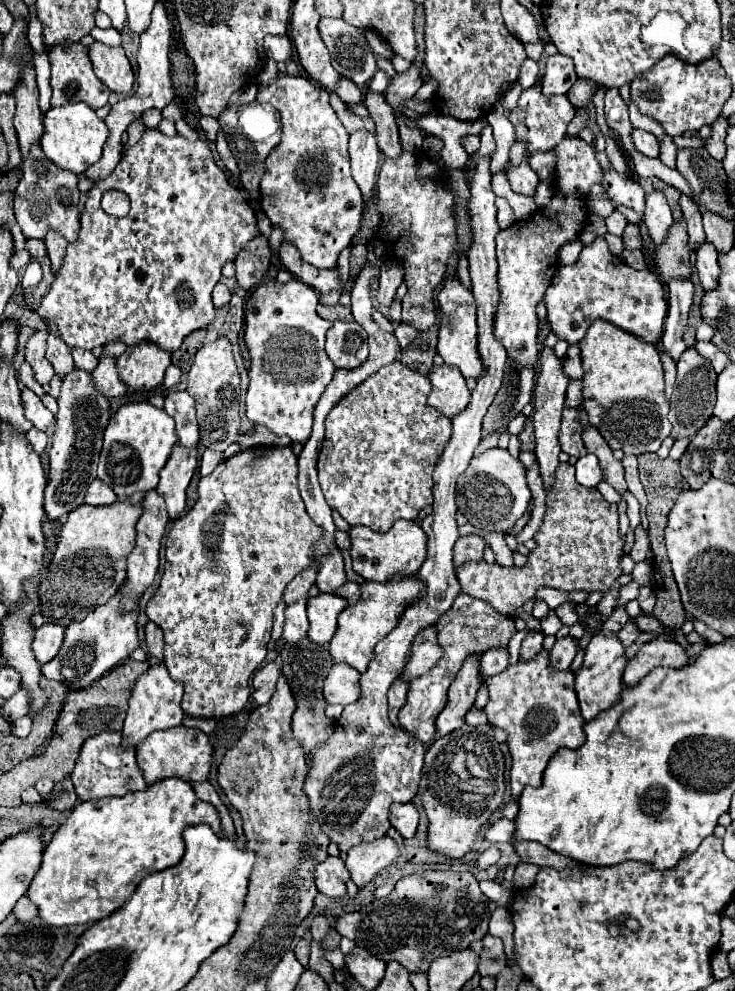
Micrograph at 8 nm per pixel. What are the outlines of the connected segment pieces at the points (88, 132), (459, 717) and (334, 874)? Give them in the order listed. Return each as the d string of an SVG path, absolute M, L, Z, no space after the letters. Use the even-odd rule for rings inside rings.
M85 102L79 104L65 104L59 108L49 108L43 116L43 138L39 140L45 156L55 162L63 170L71 170L73 174L83 174L87 166L95 164L101 158L103 144L107 140L107 126L103 120L97 118L95 110L89 108Z
M471 656L465 666L459 670L457 678L449 688L449 700L443 712L435 720L435 740L449 734L451 730L465 724L465 714L475 702L475 694L483 684L481 674L477 670L477 662L481 656Z
M327 856L323 862L315 866L315 886L323 896L341 898L347 894L345 882L349 880L349 870L341 858Z

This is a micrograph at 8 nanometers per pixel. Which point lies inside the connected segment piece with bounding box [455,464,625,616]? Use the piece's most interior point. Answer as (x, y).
(579, 547)

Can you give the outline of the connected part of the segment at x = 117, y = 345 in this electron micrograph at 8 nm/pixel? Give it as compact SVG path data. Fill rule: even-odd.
M113 340L113 342L107 342L107 344L103 346L103 354L101 354L101 356L113 356L113 358L119 358L119 356L123 354L123 350L125 350L125 344L119 342L119 340Z

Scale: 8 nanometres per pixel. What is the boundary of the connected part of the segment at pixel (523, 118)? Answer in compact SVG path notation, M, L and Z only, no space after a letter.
M535 84L521 92L517 106L509 112L509 120L515 126L517 140L529 142L529 152L537 150L551 150L555 148L567 134L567 126L575 116L573 104L567 100L567 96L545 96L541 92L541 86Z

